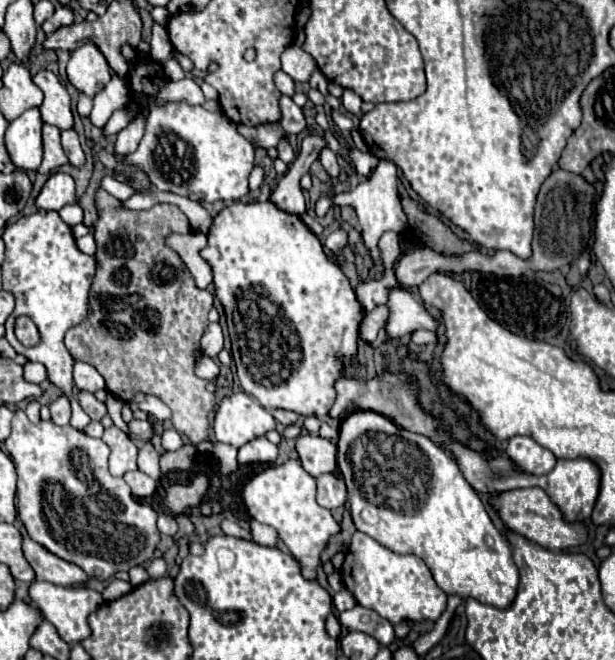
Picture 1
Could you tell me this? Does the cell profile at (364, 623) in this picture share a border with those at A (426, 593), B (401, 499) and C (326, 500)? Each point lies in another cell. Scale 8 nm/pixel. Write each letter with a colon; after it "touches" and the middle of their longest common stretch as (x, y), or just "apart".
A: touches (376, 612)
B: apart
C: apart

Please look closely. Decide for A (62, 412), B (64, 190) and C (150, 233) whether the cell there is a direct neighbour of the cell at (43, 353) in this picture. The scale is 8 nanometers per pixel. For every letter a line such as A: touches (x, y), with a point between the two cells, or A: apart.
A: touches (70, 406)
B: touches (48, 210)
C: touches (86, 315)

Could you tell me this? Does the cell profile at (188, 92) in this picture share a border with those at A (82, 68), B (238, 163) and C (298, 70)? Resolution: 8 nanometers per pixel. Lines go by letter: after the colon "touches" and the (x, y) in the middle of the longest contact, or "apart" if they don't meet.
A: apart
B: touches (177, 101)
C: apart

